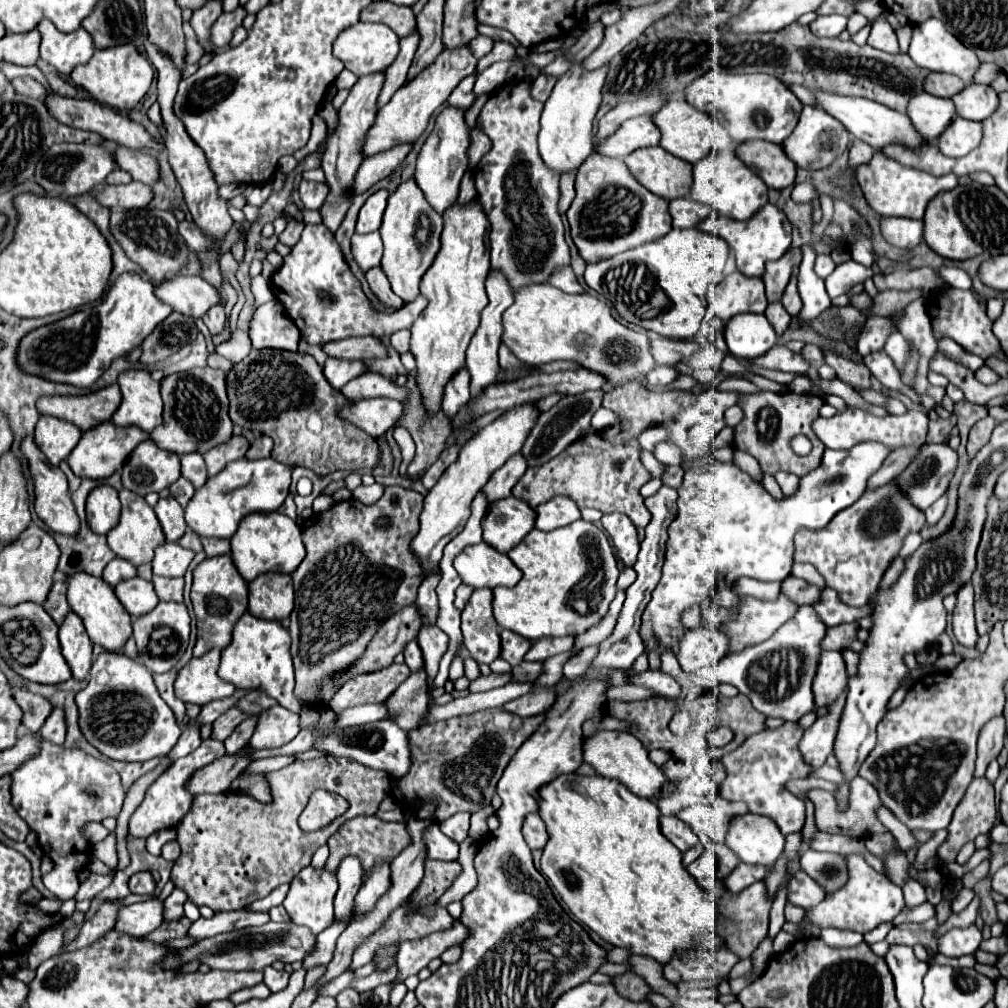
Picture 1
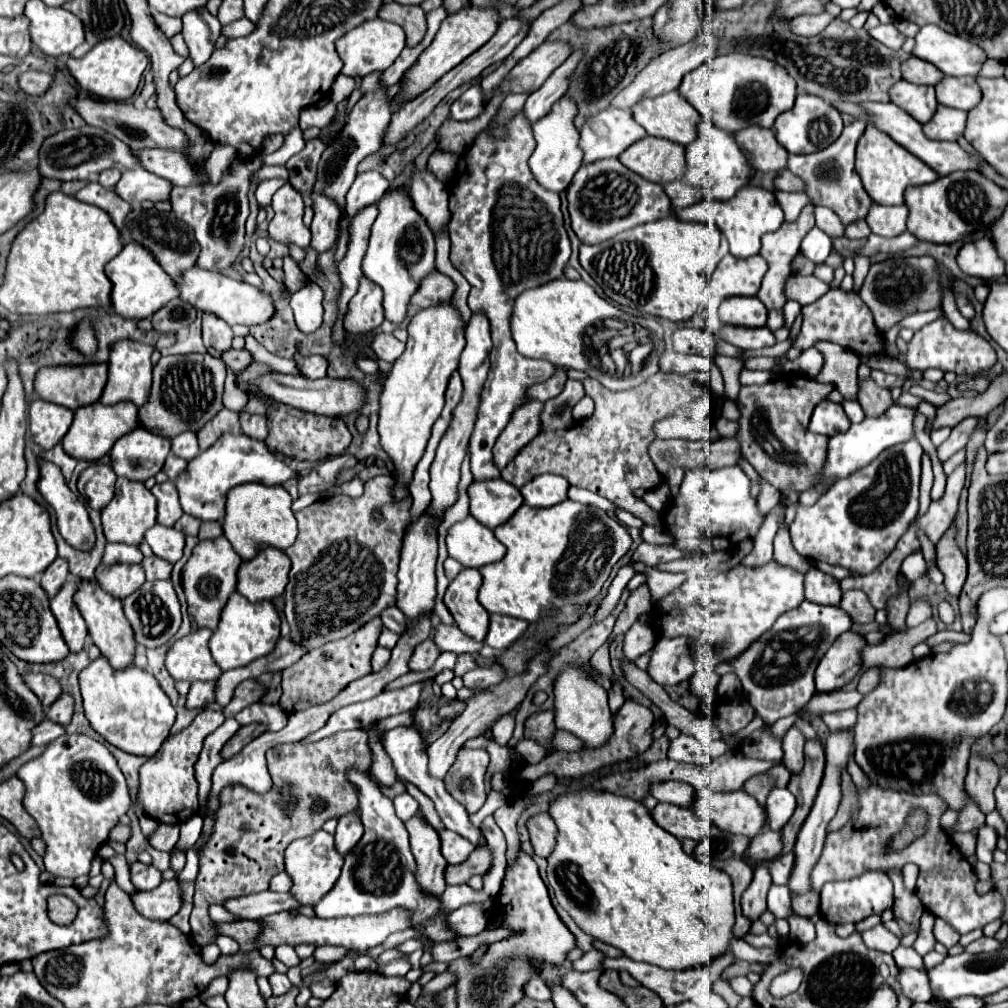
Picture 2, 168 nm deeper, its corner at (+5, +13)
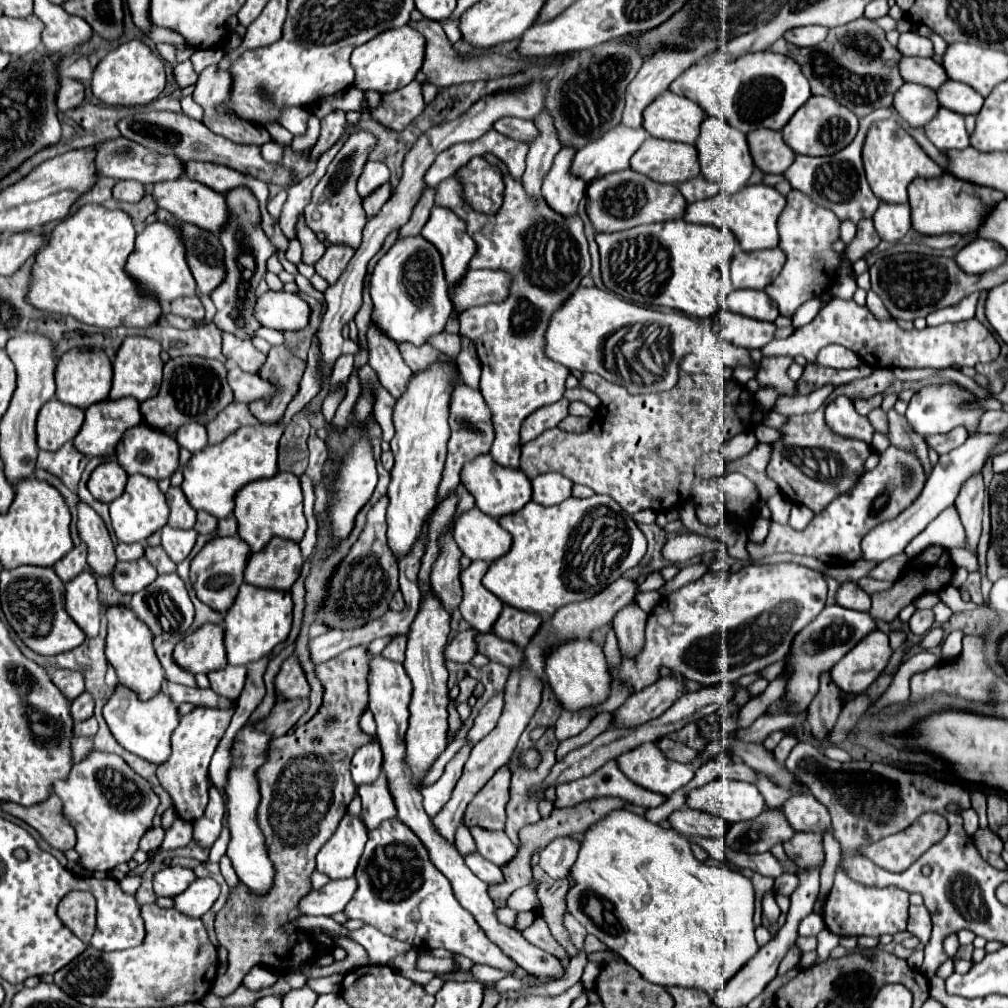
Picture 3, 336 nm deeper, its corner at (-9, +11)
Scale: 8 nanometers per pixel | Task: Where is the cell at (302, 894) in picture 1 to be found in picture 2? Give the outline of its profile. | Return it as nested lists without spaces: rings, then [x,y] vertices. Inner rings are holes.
[[[322,829],[306,839],[298,839],[290,843],[290,847],[286,849],[286,873],[292,879],[292,887],[290,887],[292,897],[296,897],[296,901],[302,907],[314,907],[316,901],[320,901],[334,887],[336,879],[340,877],[342,863],[344,857],[336,853],[334,837]]]

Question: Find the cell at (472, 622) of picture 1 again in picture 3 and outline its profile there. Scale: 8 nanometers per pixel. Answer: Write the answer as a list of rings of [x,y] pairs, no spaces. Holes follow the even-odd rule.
[[[478,559],[478,561],[472,561],[460,573],[462,591],[464,591],[460,611],[462,611],[462,617],[480,633],[490,633],[492,625],[496,623],[502,611],[502,603],[496,599],[496,595],[492,595],[480,583],[486,571],[488,571],[488,563]]]

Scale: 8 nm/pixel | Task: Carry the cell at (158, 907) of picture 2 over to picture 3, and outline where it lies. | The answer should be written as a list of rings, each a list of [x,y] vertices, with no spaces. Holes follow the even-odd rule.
[[[206,877],[206,879],[196,879],[174,901],[176,901],[178,911],[182,911],[190,917],[202,917],[206,911],[210,911],[210,907],[218,899],[218,895],[220,895],[220,885],[214,879]]]

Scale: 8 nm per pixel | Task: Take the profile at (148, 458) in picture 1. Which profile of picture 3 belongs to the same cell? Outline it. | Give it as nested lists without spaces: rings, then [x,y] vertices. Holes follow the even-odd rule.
[[[140,423],[138,427],[132,427],[126,431],[126,435],[120,439],[116,447],[116,461],[128,475],[144,475],[150,479],[168,479],[174,475],[174,471],[180,467],[180,453],[178,453],[178,443],[174,437],[154,431],[152,427],[146,427],[146,423]]]

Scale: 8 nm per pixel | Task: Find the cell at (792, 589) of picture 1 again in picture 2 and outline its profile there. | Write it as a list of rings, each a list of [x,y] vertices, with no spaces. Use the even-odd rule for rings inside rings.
[[[810,569],[804,575],[804,595],[808,601],[812,603],[822,603],[822,605],[836,605],[842,599],[842,591],[840,585],[834,577],[818,571],[818,569]]]

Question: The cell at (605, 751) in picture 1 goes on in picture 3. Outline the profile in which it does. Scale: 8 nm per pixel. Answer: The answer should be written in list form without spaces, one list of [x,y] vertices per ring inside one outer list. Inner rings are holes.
[[[590,637],[578,641],[564,641],[556,645],[554,651],[548,651],[544,661],[544,673],[562,707],[570,711],[580,711],[588,705],[598,705],[606,701],[610,691],[610,671],[606,657],[602,653],[602,647]]]

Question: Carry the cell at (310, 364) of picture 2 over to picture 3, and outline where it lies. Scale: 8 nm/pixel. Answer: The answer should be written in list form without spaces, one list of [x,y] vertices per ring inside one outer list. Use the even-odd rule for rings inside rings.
[[[310,347],[308,353],[308,365],[300,383],[300,391],[298,395],[288,403],[288,409],[284,413],[284,417],[274,425],[264,425],[258,423],[254,427],[240,427],[238,431],[234,431],[232,435],[228,435],[222,443],[216,445],[206,445],[202,451],[196,451],[190,461],[184,465],[182,473],[184,473],[184,481],[182,481],[182,491],[188,499],[188,503],[200,511],[208,511],[210,515],[214,515],[216,519],[224,519],[228,515],[232,515],[234,511],[234,495],[238,489],[242,489],[246,483],[262,479],[262,477],[274,477],[278,473],[278,465],[276,465],[276,451],[278,451],[278,441],[284,433],[284,427],[290,423],[290,419],[304,409],[304,405],[308,401],[312,401],[318,395],[318,347]]]

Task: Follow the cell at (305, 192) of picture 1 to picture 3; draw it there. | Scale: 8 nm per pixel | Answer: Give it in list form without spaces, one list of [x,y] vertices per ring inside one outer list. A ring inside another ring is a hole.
[[[332,111],[330,115],[322,117],[322,135],[316,143],[316,147],[312,149],[312,157],[320,157],[324,151],[328,151],[346,131],[346,113],[344,111]]]

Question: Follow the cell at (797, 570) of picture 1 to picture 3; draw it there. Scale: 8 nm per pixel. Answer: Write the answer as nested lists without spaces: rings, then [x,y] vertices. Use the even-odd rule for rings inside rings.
[[[900,553],[896,557],[892,557],[892,559],[882,561],[880,565],[876,565],[870,575],[874,579],[882,579],[882,581],[896,581],[898,575],[902,573],[902,569],[906,567],[906,563],[908,563],[908,557],[904,553]]]

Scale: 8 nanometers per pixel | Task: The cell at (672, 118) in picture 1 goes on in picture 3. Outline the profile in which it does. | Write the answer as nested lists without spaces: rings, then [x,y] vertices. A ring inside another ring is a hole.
[[[666,91],[644,109],[642,127],[658,139],[694,143],[704,117],[694,101]]]

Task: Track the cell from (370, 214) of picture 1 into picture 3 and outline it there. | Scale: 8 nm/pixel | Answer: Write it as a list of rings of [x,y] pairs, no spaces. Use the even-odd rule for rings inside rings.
[[[368,161],[364,165],[364,171],[358,179],[358,193],[362,197],[368,197],[374,189],[378,189],[380,185],[384,185],[386,181],[390,181],[390,171],[384,163],[378,161]]]

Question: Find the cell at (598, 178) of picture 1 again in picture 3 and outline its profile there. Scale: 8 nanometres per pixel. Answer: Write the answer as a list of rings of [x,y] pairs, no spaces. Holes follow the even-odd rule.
[[[632,169],[616,171],[594,179],[594,183],[590,183],[586,189],[586,197],[588,197],[586,211],[598,233],[614,233],[646,223],[682,219],[686,211],[686,199],[678,191],[678,187],[656,183]]]

